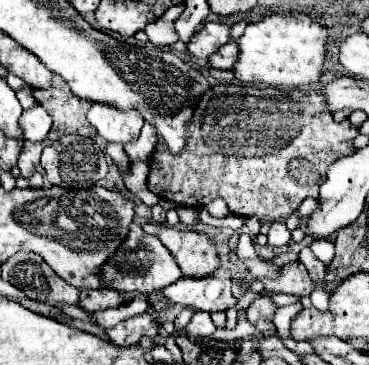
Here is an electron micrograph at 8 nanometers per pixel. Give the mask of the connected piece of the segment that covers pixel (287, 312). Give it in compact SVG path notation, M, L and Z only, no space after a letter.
M300 301L280 307L276 310L273 324L276 327L277 333L282 338L290 337L290 326L293 318L303 309Z

